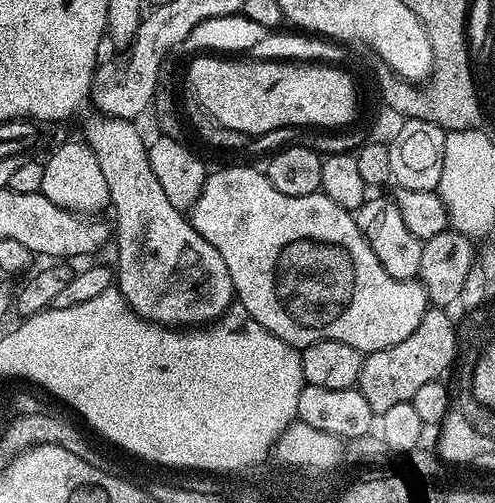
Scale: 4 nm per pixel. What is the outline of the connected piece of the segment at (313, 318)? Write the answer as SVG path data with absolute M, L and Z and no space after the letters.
M223 167L220 171L212 170L208 174L197 201L191 207L189 218L193 229L197 229L197 233L201 237L205 237L205 241L209 241L209 245L213 245L213 249L217 249L225 260L225 269L229 269L229 277L231 284L235 287L235 299L238 306L244 307L247 315L253 317L253 321L265 325L265 329L269 329L269 333L281 337L281 341L285 341L293 348L302 349L317 341L345 341L345 345L353 345L353 349L364 353L385 350L405 341L405 337L409 337L409 333L413 333L413 329L417 329L417 325L421 325L421 317L425 317L429 300L427 290L423 288L422 282L415 279L391 277L385 271L385 265L381 265L381 261L377 261L377 253L373 253L373 249L369 249L369 241L365 241L361 229L357 229L354 214L339 203L334 203L325 194L316 193L293 197L281 193L281 189L274 187L260 168L258 171L255 167Z

